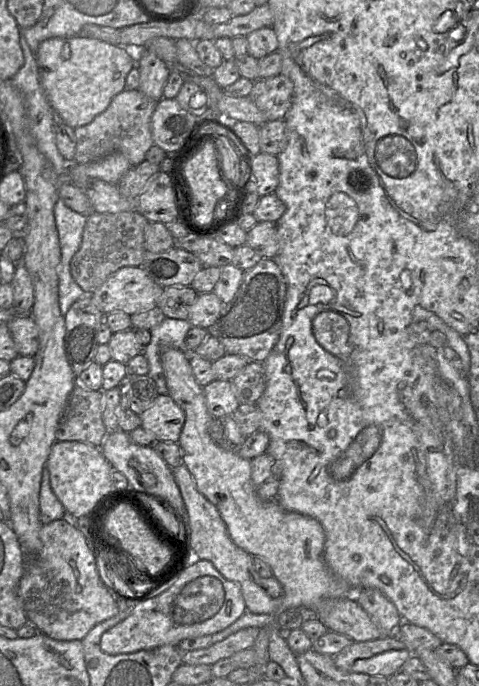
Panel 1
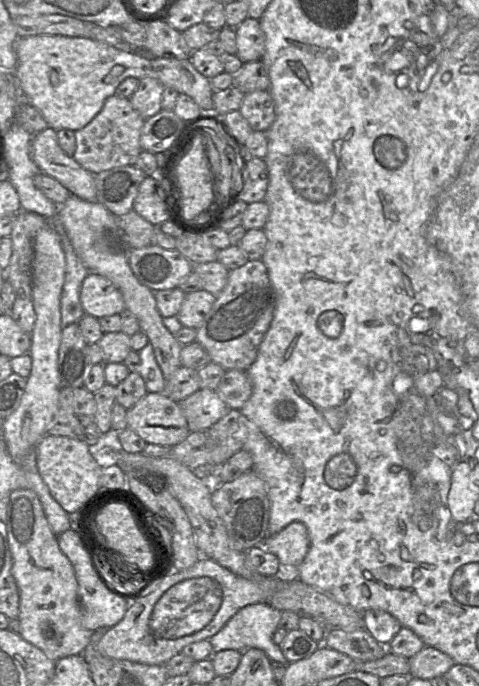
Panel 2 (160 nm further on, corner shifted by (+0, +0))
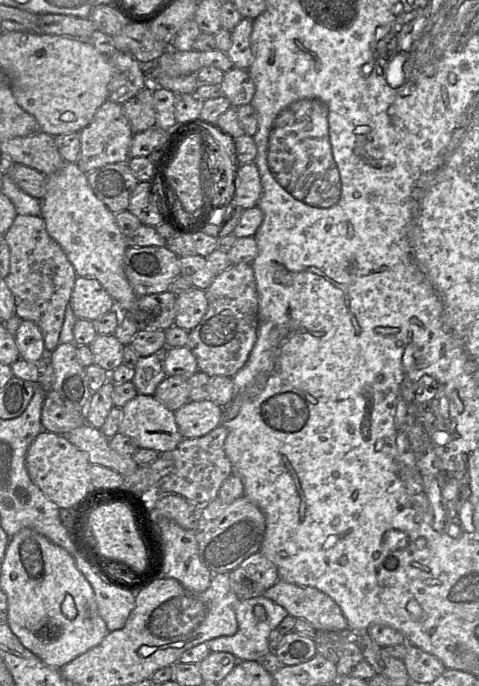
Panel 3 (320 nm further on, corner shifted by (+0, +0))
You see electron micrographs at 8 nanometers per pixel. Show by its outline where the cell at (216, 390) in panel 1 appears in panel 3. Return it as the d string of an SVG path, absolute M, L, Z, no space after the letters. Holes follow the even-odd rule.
M210 399L189 401L174 415L183 438L199 438L221 425L223 408Z

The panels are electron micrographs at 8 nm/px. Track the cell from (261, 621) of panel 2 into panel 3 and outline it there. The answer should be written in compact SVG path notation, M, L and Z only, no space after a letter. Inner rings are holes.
M264 596L240 600L236 608L236 620L238 624L237 632L232 636L217 637L205 642L210 652L227 652L232 654L238 661L257 661L259 658L270 652L268 639L270 632L277 628L281 621L288 616L288 612L277 603ZM260 605L265 609L266 620L259 621L253 609Z

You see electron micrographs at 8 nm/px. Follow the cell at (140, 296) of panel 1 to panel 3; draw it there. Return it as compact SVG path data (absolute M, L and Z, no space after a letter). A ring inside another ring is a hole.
M76 278L69 306L77 319L95 321L117 309L116 302L94 278Z

